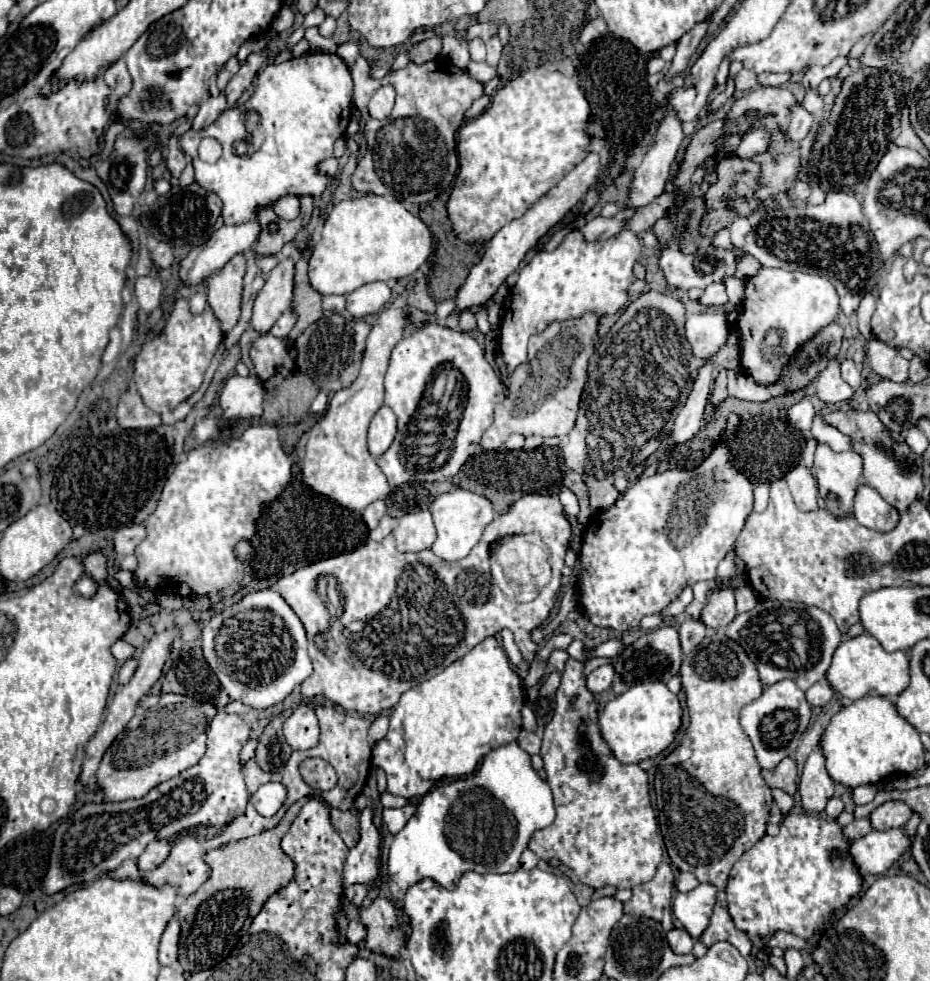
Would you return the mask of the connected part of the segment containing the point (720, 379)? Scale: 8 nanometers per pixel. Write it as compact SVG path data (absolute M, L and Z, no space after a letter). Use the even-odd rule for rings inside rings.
M721 372L717 378L715 378L715 384L713 384L713 390L711 390L711 404L719 404L727 398L727 380L725 380L725 372Z

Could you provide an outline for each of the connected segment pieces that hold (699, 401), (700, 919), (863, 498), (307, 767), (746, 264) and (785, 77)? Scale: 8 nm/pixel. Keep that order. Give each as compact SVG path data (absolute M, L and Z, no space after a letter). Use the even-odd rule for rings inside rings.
M707 362L699 370L699 376L697 376L697 380L693 384L693 390L691 390L683 410L675 418L675 426L673 426L673 432L671 432L675 442L687 442L701 430L701 426L703 426L703 410L705 410L705 404L707 404L709 388L713 384L711 370L713 370L711 362Z
M699 884L695 890L675 896L673 914L693 938L699 938L707 928L715 908L715 896L717 888L713 884Z
M861 486L855 498L855 520L871 530L887 532L899 522L899 512L887 504L871 486Z
M307 758L301 764L301 776L315 790L331 790L337 786L337 774L333 766L323 758Z
M743 254L737 262L733 276L741 278L741 280L747 280L747 278L755 276L759 270L761 270L761 266L759 266L758 260L749 254Z
M765 74L765 76L761 76L761 82L765 86L781 86L781 84L789 82L789 78L791 78L791 74Z

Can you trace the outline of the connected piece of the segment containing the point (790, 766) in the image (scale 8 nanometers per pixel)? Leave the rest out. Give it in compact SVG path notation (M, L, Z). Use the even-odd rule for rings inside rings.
M785 758L773 772L763 770L763 778L771 788L781 788L791 796L797 792L797 764L793 758Z

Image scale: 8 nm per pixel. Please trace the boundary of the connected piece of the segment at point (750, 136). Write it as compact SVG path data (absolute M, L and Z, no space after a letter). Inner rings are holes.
M755 128L751 132L747 132L737 148L737 156L739 158L753 158L755 154L763 154L771 148L771 132L763 130L763 128Z

